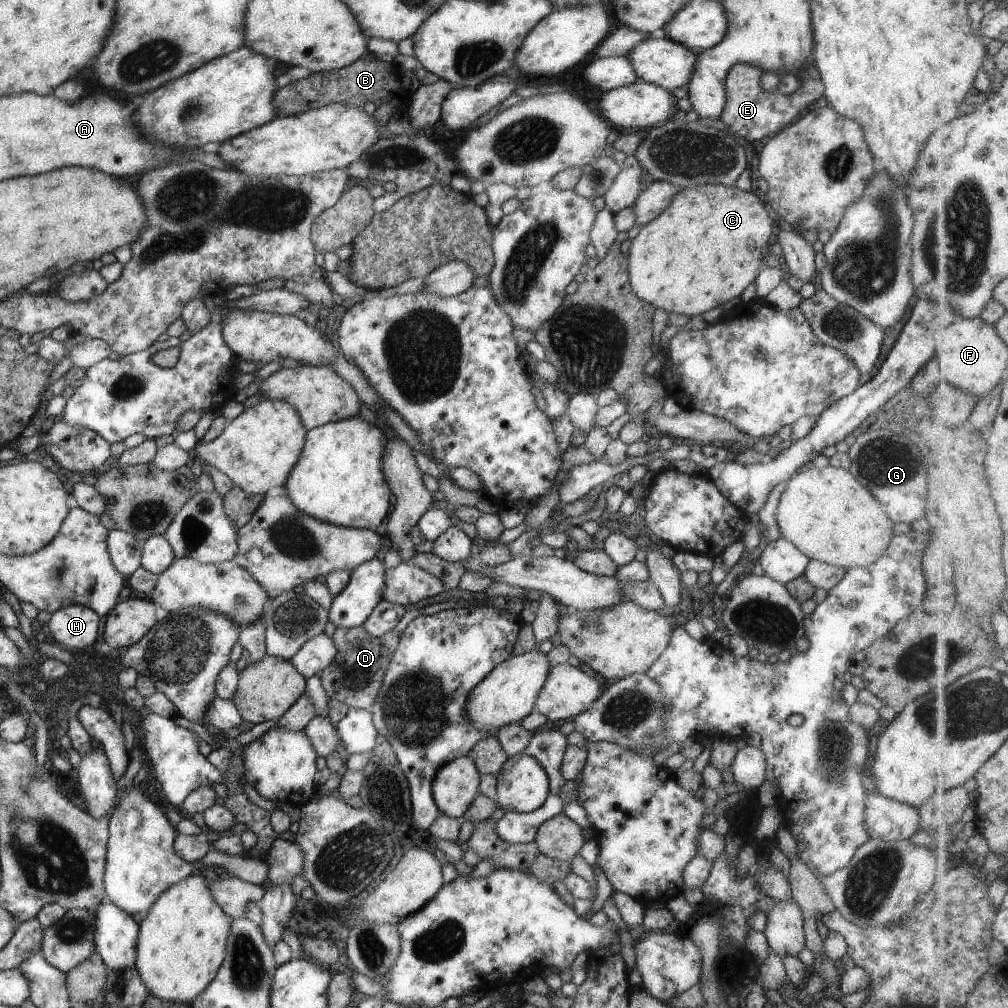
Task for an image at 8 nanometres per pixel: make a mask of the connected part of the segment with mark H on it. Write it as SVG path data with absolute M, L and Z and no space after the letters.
M68 605L54 611L48 625L56 642L69 649L82 650L96 642L100 616L88 606Z

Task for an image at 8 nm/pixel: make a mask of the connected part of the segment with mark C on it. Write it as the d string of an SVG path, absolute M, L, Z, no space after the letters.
M698 185L695 187L682 188L672 202L646 226L640 229L640 232L633 238L632 245L628 252L629 258L629 281L633 288L634 294L642 301L650 303L654 309L662 308L666 312L674 312L674 314L686 314L686 316L693 317L714 307L720 307L731 298L740 296L744 289L756 280L760 271L766 267L764 264L764 257L770 253L771 244L774 241L772 235L772 219L770 219L769 209L764 207L764 203L760 198L750 191L744 191L737 186L724 185Z

